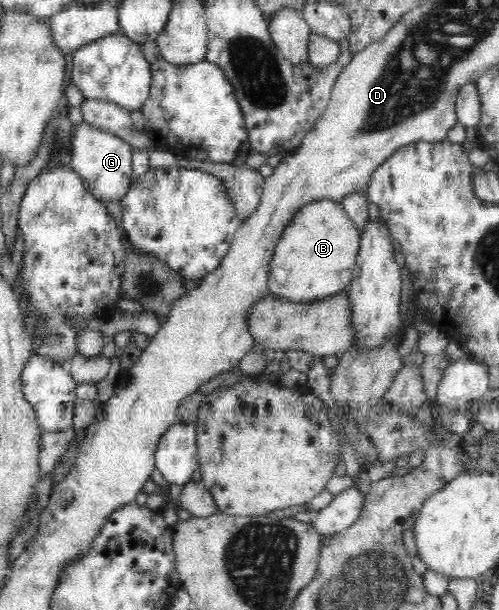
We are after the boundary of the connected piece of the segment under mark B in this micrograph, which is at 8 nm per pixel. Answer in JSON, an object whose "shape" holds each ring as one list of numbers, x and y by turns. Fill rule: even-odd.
{"shape":[[324,198,307,203,286,225,274,249,270,262,270,273,267,284,269,293,291,302,319,302,324,298,343,292,351,279,359,252,361,231,344,212,341,202]]}

